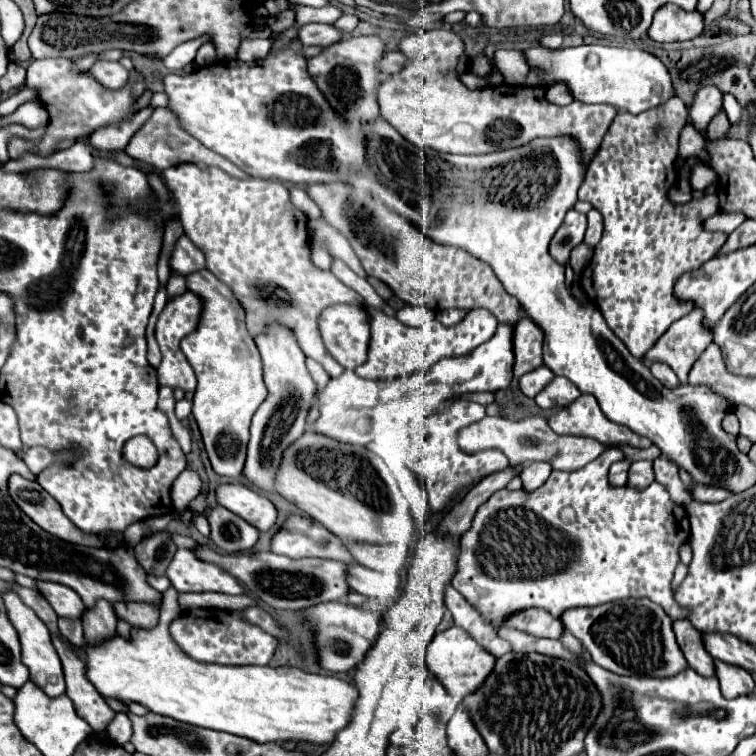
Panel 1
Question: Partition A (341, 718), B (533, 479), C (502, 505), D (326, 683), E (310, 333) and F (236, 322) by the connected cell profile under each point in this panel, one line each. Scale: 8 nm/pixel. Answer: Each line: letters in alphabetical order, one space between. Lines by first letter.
A D
B
C
E
F

